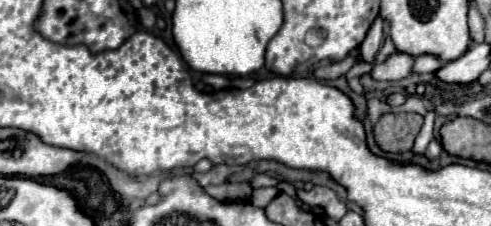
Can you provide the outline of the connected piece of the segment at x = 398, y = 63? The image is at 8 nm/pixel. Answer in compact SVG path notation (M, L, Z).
M393 53L385 63L375 65L373 69L373 77L375 79L383 79L383 81L395 81L395 79L403 79L413 75L411 73L411 65L413 65L413 57L407 53Z

